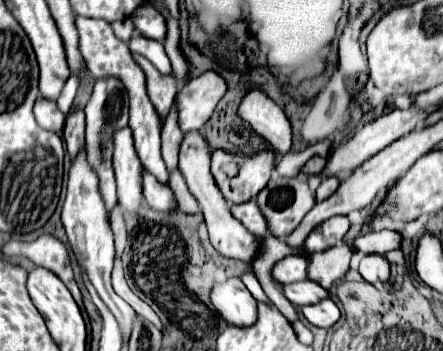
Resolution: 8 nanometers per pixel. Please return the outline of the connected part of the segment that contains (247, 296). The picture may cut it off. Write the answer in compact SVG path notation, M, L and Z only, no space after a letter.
M241 279L215 283L211 291L211 303L221 321L227 325L251 327L257 323L257 301Z

